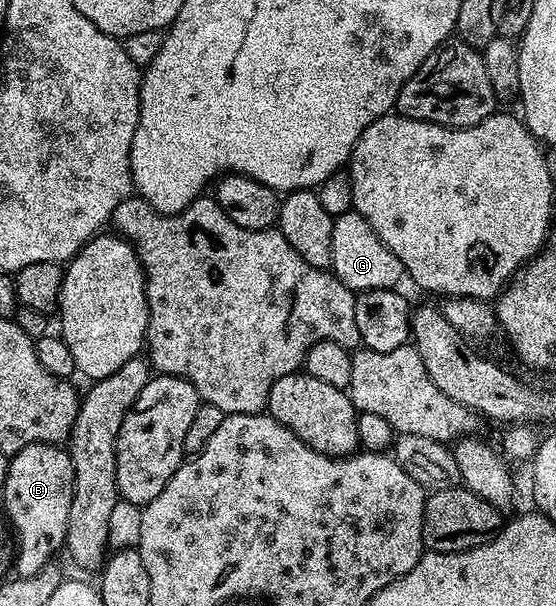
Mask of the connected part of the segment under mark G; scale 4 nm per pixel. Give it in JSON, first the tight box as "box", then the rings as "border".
{"box":[329,210,405,293],"border":[[[354,210],[334,218],[329,267],[333,276],[354,293],[396,288],[397,282],[405,275],[405,267],[399,257],[395,257],[395,253],[391,253],[391,249],[387,249],[387,245],[379,241],[375,229],[371,229],[365,218]]]}

